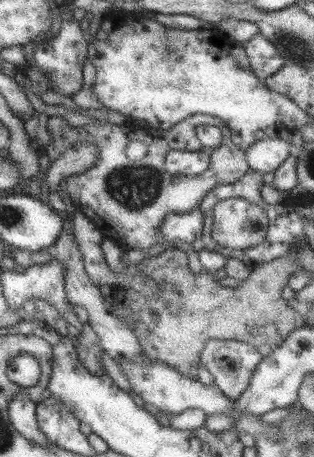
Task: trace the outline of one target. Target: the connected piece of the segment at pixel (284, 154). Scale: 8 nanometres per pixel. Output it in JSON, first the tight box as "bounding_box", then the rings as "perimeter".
{"bounding_box":[246,137,294,175],"perimeter":[[[279,137],[255,141],[246,151],[248,166],[260,175],[274,173],[275,170],[294,152],[285,139]]]}

